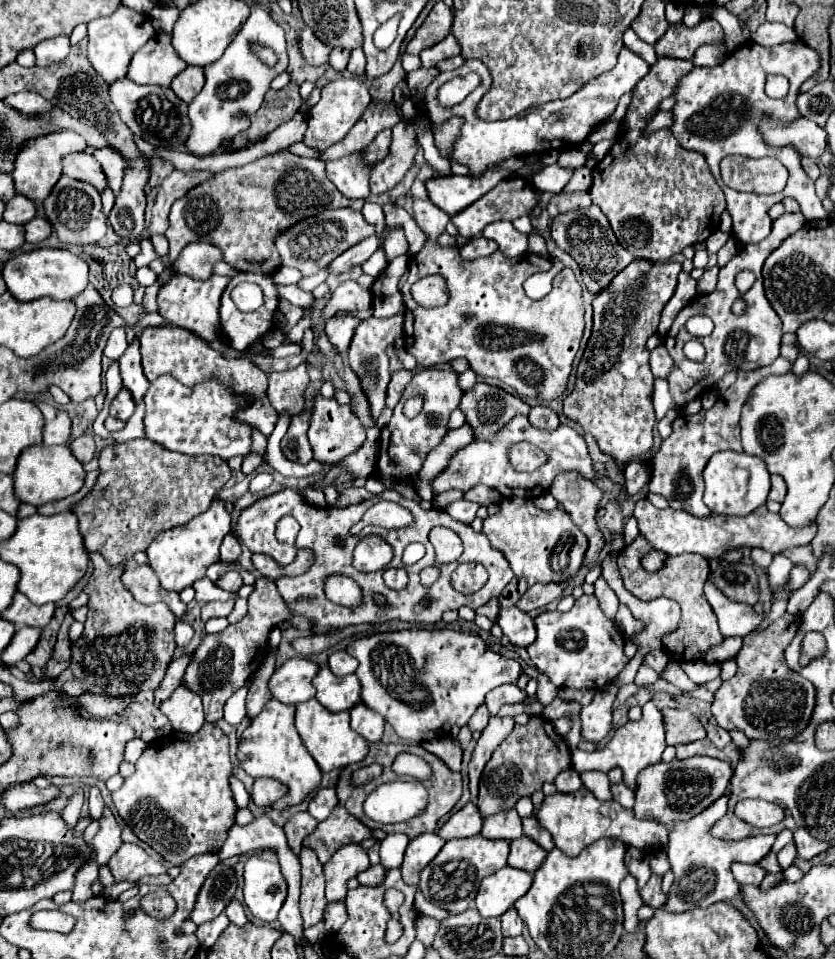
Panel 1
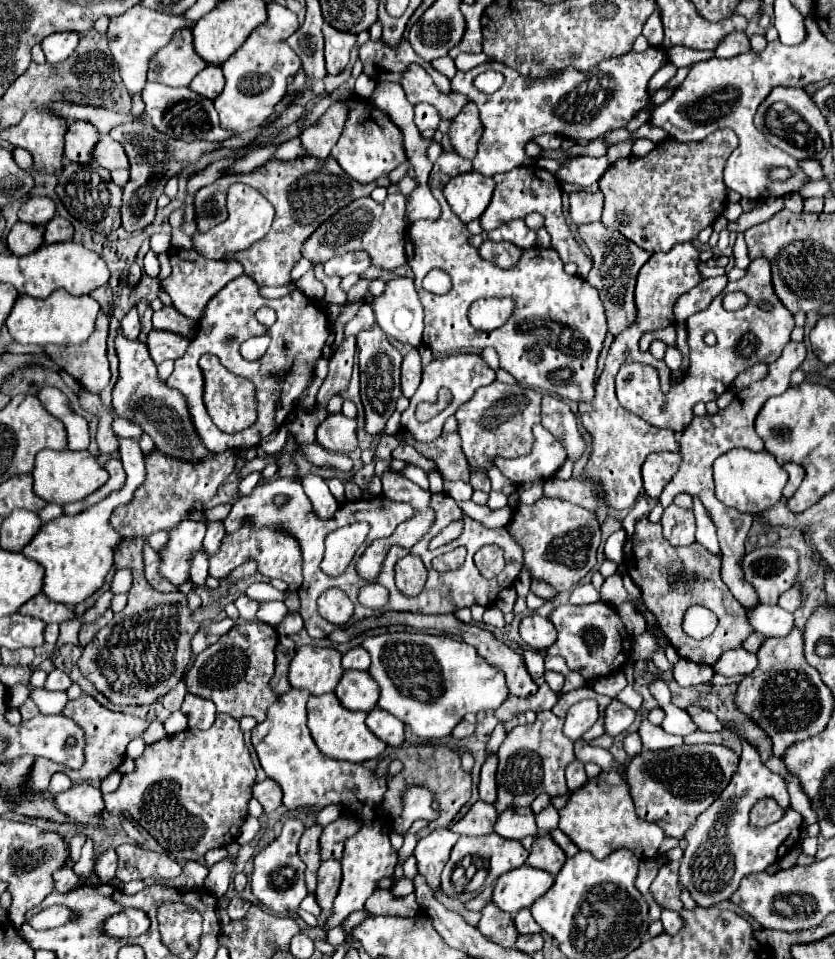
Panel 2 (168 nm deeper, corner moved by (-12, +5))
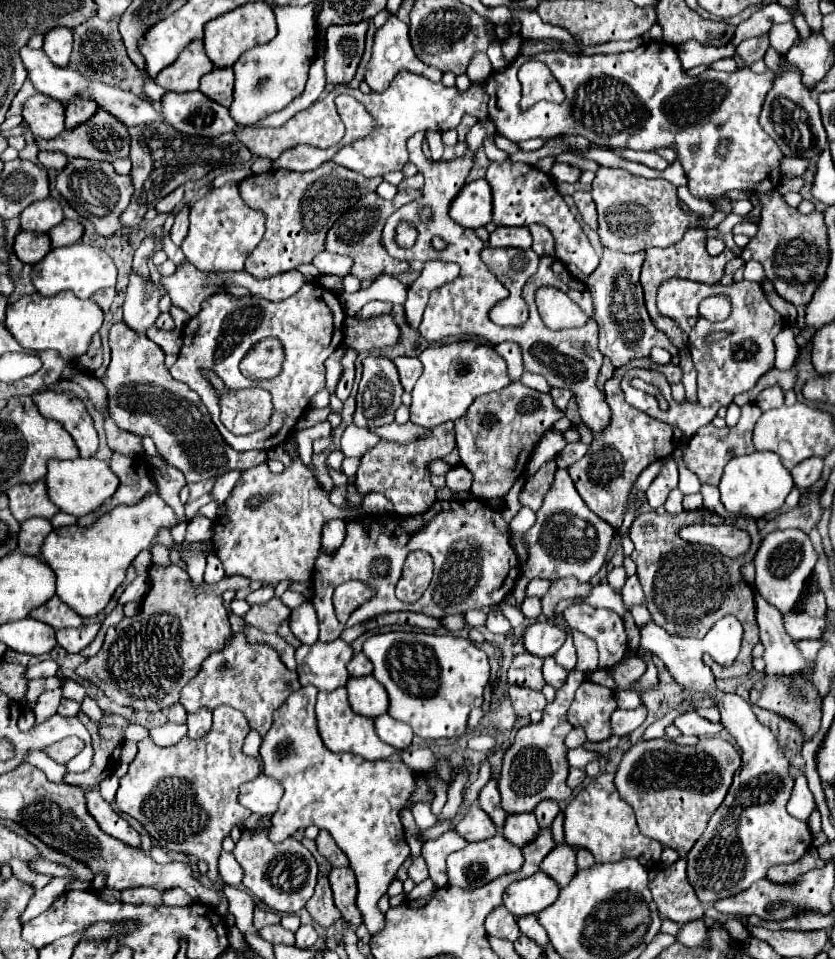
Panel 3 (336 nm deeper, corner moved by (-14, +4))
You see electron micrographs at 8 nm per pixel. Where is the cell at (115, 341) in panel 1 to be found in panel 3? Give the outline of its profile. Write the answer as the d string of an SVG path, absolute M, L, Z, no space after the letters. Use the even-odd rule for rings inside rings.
M131 271L127 297L123 303L125 323L137 333L145 333L161 313L159 299L161 299L159 283L155 283L151 277L145 279L139 273Z

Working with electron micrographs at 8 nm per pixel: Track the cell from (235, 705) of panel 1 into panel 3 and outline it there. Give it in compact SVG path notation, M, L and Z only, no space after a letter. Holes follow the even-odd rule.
M251 731L243 743L243 753L257 757L259 755L259 747L261 747L261 735L257 731Z

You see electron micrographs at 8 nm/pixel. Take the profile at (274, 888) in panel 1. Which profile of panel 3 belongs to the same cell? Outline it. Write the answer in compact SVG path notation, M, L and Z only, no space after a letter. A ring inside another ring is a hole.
M243 827L233 855L243 867L241 883L269 909L279 913L297 913L311 899L317 883L317 861L297 839L289 837L281 843L273 843L267 831Z

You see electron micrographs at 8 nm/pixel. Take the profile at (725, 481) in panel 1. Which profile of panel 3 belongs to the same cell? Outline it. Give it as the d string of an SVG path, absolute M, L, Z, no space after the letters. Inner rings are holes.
M751 453L743 457L733 457L721 477L719 491L721 491L721 503L729 513L741 513L751 515L755 519L765 517L769 513L775 513L783 507L785 497L793 489L793 477L791 473L781 465L779 455L775 453Z

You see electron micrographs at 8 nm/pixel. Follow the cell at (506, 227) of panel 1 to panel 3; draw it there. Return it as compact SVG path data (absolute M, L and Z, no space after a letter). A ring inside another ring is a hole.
M497 227L489 239L491 247L531 247L531 233L527 227Z

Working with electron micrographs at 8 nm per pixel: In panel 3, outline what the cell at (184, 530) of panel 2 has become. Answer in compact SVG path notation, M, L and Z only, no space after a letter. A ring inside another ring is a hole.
M193 517L187 523L187 537L185 537L185 541L193 543L193 541L207 541L207 539L211 539L211 535L213 535L211 525L213 523L207 517Z

